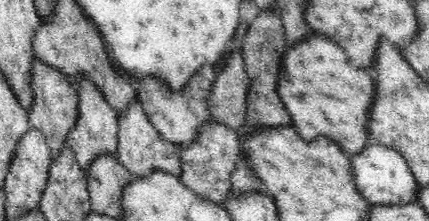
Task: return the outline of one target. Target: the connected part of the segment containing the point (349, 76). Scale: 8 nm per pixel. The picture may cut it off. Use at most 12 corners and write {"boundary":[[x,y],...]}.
{"boundary":[[311,34],[276,85],[303,140],[351,155],[372,140],[372,73]]}

